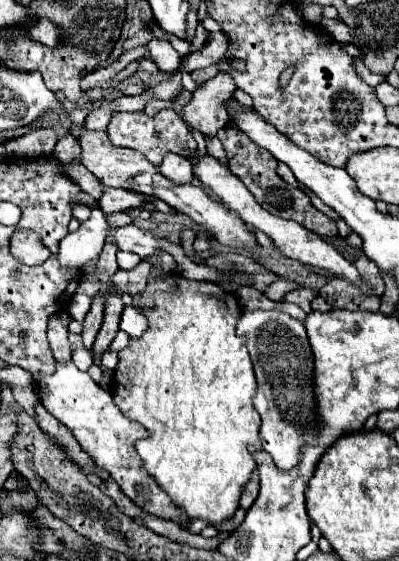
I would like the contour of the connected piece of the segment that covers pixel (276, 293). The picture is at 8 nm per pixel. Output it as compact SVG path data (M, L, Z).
M276 281L276 283L270 283L264 287L264 295L270 299L270 301L284 301L284 295L292 291L292 289L298 288L299 285L292 283L292 281Z

